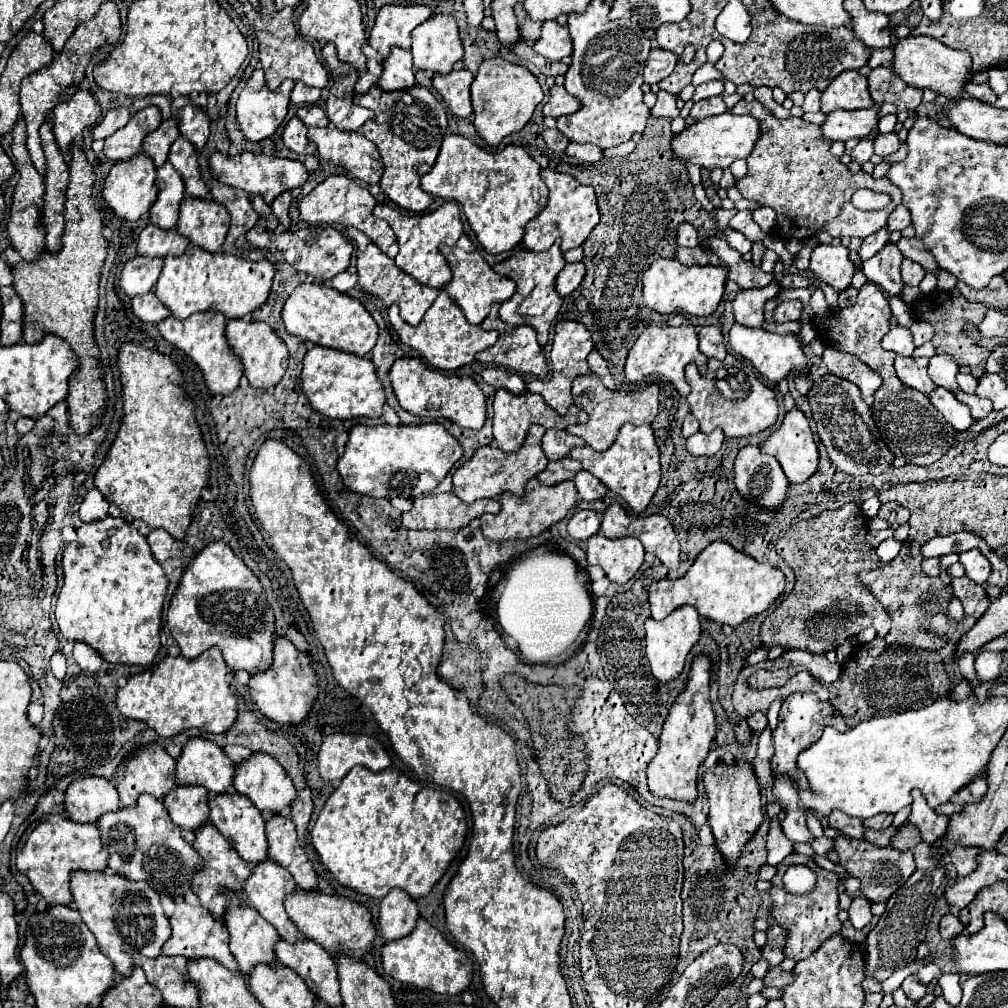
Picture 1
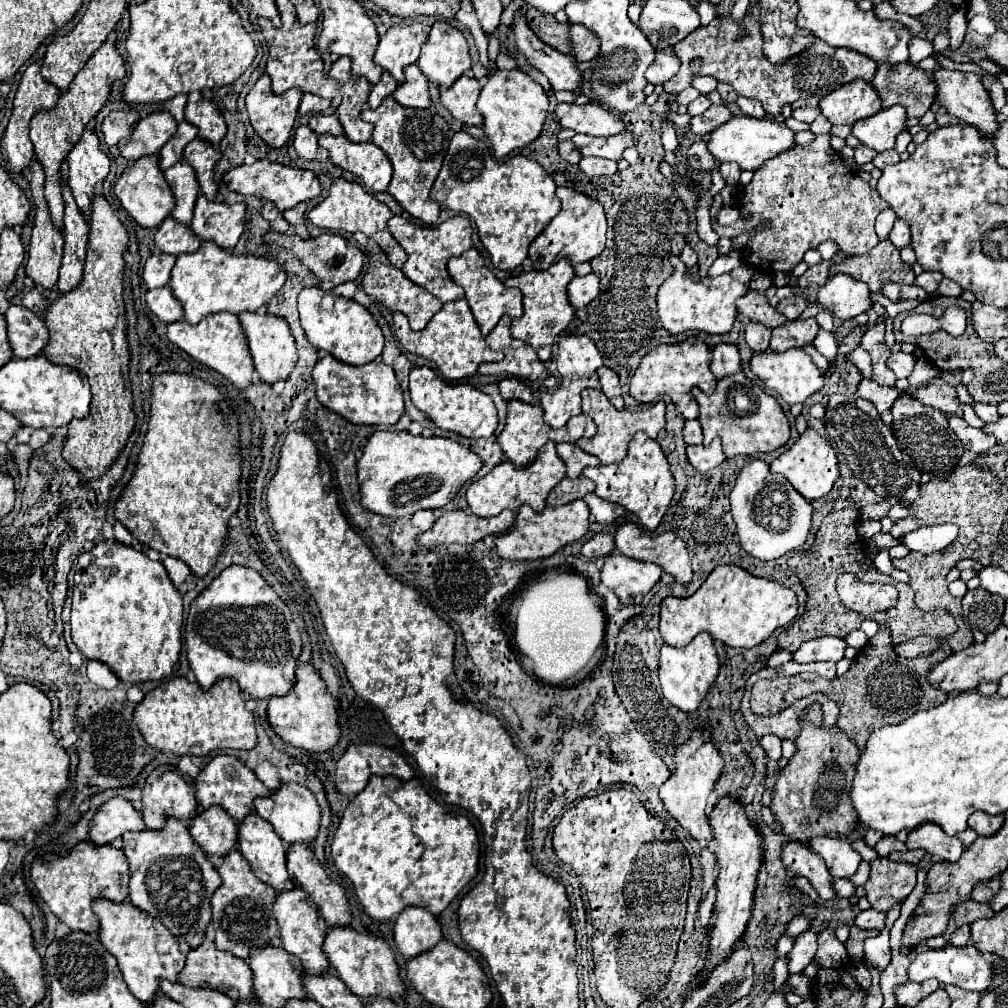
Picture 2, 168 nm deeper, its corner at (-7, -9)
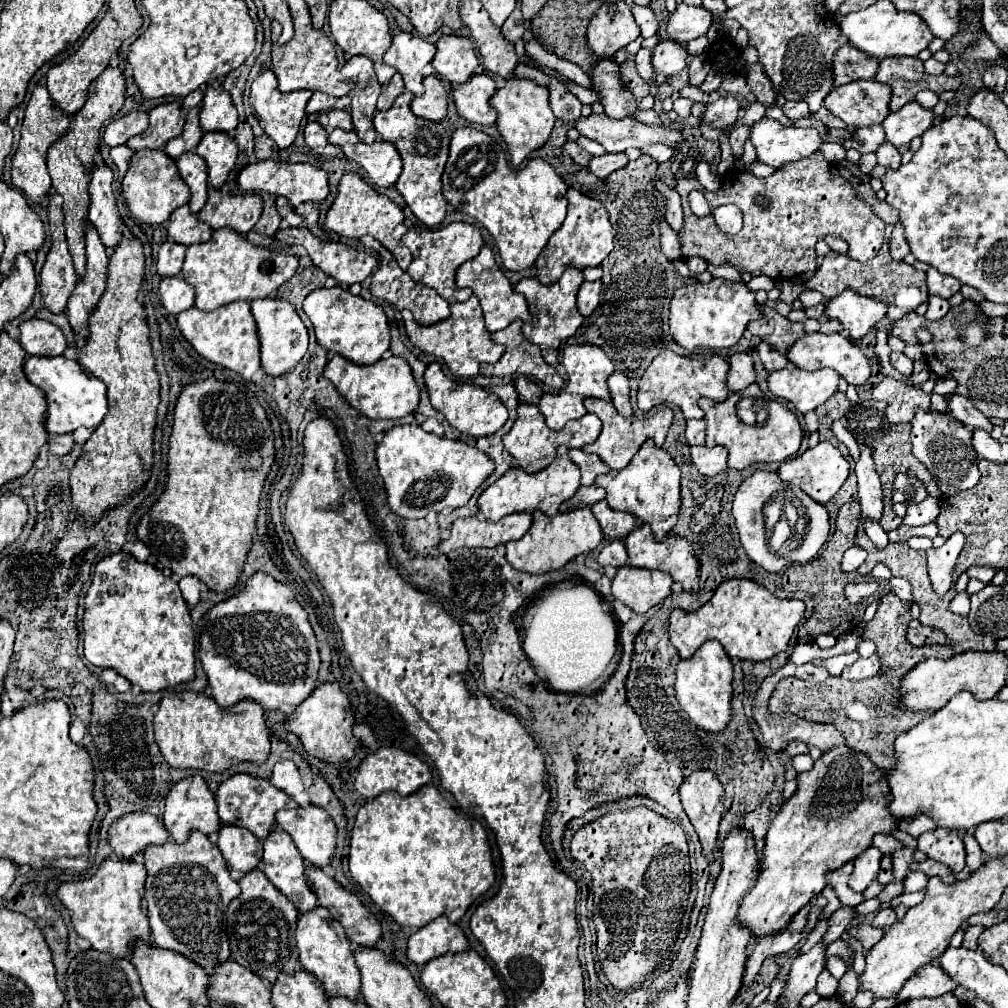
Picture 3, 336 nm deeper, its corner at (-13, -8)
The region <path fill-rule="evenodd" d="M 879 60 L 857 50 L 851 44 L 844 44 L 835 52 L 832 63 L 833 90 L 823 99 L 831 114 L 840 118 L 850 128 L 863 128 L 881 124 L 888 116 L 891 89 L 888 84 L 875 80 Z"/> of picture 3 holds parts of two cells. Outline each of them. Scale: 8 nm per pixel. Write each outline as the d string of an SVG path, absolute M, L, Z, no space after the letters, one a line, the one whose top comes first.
M844 44L835 52L832 63L833 87L843 86L856 80L875 79L879 60L857 50L851 44Z
M856 80L833 90L823 99L831 114L850 128L881 124L888 116L891 89L877 80Z

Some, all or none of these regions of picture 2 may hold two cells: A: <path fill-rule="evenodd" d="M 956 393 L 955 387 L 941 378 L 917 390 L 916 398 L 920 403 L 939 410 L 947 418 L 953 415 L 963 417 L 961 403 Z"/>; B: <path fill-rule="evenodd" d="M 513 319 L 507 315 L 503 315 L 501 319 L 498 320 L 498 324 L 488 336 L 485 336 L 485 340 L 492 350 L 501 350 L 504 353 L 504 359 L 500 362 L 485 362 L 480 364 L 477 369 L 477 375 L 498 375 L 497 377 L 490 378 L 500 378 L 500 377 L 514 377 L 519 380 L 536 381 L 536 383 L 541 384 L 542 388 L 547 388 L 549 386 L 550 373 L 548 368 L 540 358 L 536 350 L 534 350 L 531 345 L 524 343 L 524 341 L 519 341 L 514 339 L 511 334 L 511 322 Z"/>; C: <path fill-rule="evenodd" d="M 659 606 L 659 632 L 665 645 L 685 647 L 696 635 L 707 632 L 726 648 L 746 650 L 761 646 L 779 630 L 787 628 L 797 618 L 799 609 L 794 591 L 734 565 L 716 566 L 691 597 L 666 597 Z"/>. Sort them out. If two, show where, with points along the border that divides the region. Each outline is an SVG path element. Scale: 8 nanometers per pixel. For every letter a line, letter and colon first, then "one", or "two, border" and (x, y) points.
A: one
B: one
C: one

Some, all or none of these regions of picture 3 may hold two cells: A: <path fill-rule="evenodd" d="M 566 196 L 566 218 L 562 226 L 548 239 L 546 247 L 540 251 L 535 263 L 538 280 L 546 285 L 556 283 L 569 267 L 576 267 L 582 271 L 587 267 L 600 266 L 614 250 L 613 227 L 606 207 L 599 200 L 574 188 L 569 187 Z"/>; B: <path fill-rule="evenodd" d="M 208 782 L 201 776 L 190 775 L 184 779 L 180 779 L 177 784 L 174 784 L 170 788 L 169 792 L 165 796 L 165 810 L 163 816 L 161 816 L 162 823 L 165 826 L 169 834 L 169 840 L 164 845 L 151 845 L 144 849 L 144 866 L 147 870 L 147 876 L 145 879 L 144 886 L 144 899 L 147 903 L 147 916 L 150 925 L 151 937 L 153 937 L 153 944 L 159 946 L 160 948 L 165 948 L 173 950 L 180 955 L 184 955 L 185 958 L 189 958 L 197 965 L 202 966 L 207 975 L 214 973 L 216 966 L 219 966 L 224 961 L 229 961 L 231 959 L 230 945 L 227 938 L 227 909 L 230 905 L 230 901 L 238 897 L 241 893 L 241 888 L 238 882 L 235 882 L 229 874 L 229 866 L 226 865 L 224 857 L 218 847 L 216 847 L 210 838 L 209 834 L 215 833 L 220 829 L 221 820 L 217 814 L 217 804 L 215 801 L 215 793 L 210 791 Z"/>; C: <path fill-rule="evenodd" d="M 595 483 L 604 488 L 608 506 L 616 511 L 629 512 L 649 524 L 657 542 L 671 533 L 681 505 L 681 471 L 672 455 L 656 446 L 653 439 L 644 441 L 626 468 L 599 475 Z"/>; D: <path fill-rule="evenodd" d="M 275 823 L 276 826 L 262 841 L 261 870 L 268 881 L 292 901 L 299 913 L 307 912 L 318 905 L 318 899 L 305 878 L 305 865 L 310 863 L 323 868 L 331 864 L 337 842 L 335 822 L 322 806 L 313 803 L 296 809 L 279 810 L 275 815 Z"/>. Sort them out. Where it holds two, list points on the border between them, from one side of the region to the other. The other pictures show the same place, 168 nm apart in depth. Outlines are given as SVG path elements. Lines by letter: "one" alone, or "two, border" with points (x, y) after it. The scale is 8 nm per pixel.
A: one
B: two, border (207, 835), (199, 829), (193, 828), (182, 842), (169, 839)
C: one
D: two, border (276, 826), (291, 838), (306, 862)

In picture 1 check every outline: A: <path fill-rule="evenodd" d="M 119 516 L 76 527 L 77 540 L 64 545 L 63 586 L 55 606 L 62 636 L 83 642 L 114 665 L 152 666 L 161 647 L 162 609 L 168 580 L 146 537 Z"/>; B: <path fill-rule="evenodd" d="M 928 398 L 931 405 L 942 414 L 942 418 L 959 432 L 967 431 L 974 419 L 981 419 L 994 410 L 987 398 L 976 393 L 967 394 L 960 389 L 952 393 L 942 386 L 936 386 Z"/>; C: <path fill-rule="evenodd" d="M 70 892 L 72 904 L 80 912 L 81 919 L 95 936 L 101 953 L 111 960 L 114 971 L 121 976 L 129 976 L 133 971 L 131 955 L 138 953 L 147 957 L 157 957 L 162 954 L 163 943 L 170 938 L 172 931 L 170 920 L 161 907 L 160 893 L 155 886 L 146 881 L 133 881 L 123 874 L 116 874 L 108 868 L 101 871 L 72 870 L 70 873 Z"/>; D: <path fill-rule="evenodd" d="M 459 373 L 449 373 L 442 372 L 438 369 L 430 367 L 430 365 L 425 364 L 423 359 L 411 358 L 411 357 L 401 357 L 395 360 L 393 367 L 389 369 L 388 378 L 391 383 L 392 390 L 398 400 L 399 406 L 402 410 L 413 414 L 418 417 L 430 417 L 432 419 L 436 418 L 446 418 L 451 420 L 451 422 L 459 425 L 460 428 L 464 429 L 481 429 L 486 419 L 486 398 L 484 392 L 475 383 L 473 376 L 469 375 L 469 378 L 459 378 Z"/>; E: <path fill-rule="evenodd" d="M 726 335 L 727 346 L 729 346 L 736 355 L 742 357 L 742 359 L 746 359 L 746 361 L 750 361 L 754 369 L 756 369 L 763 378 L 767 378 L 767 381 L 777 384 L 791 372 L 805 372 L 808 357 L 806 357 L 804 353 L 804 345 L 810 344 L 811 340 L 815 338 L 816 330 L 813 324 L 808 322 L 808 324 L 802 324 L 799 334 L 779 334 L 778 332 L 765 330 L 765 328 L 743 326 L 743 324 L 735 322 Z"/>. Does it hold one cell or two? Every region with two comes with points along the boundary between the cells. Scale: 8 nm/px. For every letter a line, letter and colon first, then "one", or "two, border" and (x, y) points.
A: one
B: two, border (954, 393), (968, 407), (973, 419)
C: one
D: one
E: one

